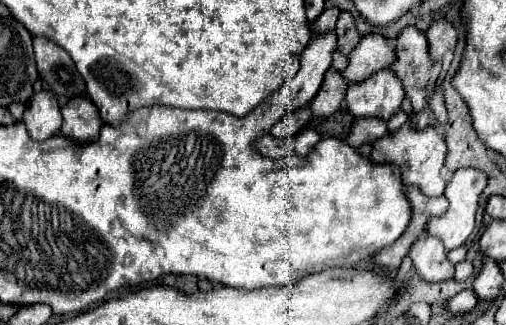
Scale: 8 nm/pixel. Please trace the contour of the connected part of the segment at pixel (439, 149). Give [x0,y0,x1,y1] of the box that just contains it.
[374,121,446,197]

